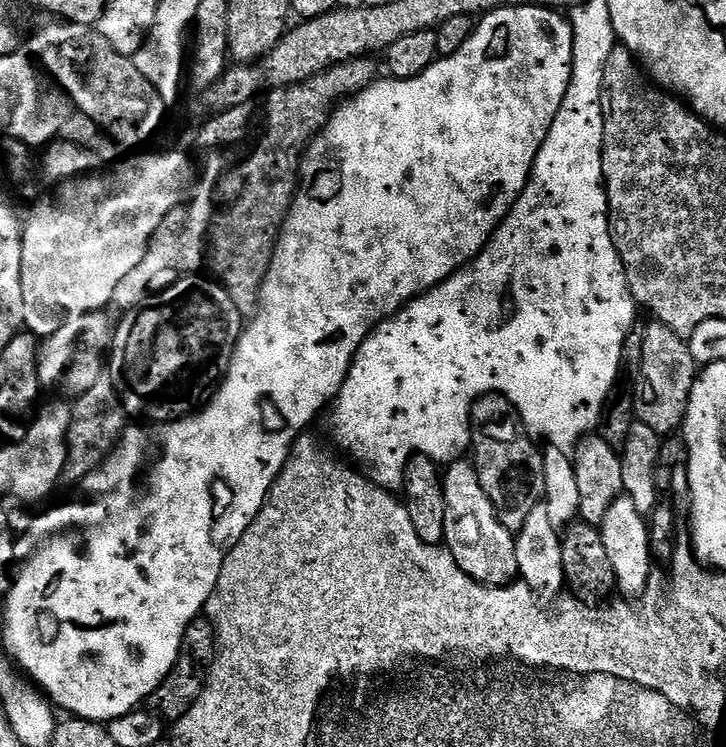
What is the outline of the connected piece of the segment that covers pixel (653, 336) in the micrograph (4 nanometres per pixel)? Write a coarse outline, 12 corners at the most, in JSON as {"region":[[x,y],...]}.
{"region":[[652,322],[640,344],[635,419],[683,425],[698,366],[687,339]]}

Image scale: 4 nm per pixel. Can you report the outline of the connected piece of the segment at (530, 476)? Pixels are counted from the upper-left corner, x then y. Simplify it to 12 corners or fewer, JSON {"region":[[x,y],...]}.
{"region":[[505,396],[473,402],[470,456],[513,534],[545,499],[544,456]]}

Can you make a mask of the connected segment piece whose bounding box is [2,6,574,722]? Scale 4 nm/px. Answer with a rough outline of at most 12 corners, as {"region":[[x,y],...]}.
{"region":[[489,12],[336,105],[228,373],[16,541],[7,655],[172,673],[368,333],[484,251],[572,81]]}

